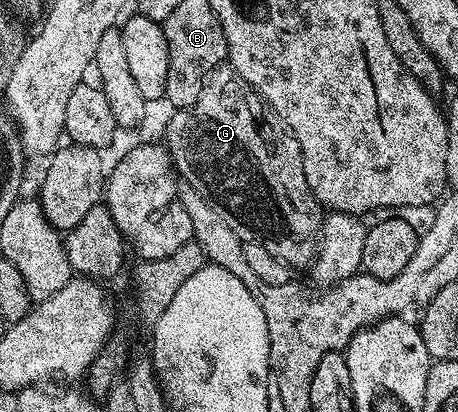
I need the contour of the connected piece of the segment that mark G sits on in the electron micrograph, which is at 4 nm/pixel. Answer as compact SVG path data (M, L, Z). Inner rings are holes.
M228 66L216 68L214 72L205 79L205 85L197 101L186 108L176 109L172 115L173 117L170 118L169 125L165 128L163 143L169 150L169 156L173 159L173 166L178 177L180 177L184 183L190 184L190 186L213 207L215 214L219 214L219 218L223 218L223 222L227 222L227 226L231 226L231 230L235 230L235 234L238 238L245 241L246 244L262 244L267 250L278 253L282 262L288 264L290 269L308 269L317 255L317 246L321 239L323 208L307 184L307 177L303 170L301 147L299 146L297 137L285 127L285 121L271 111L269 105L262 100L261 95L258 94L234 68Z

